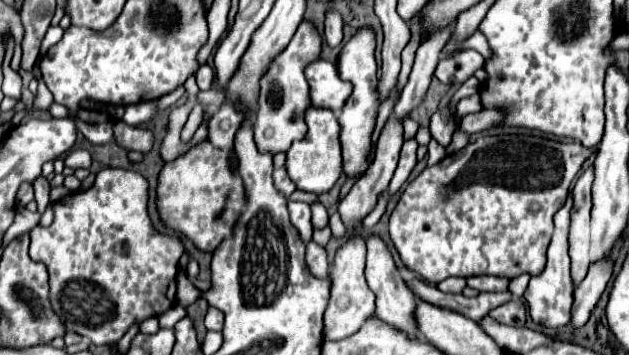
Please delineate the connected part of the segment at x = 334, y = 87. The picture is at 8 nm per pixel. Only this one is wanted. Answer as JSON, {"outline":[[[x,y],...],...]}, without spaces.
{"outline":[[[318,59],[306,65],[304,75],[310,85],[310,103],[314,107],[326,107],[338,113],[338,109],[350,95],[350,83],[338,77],[336,65]]]}

